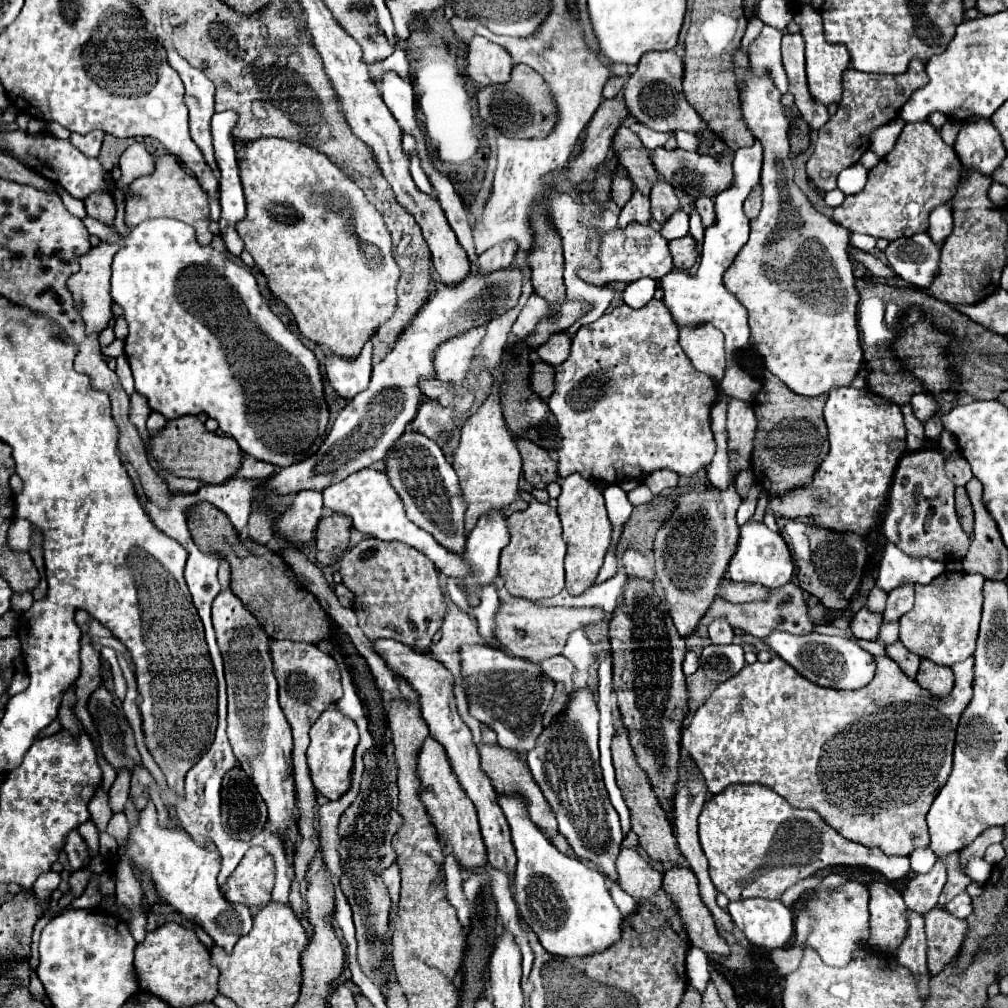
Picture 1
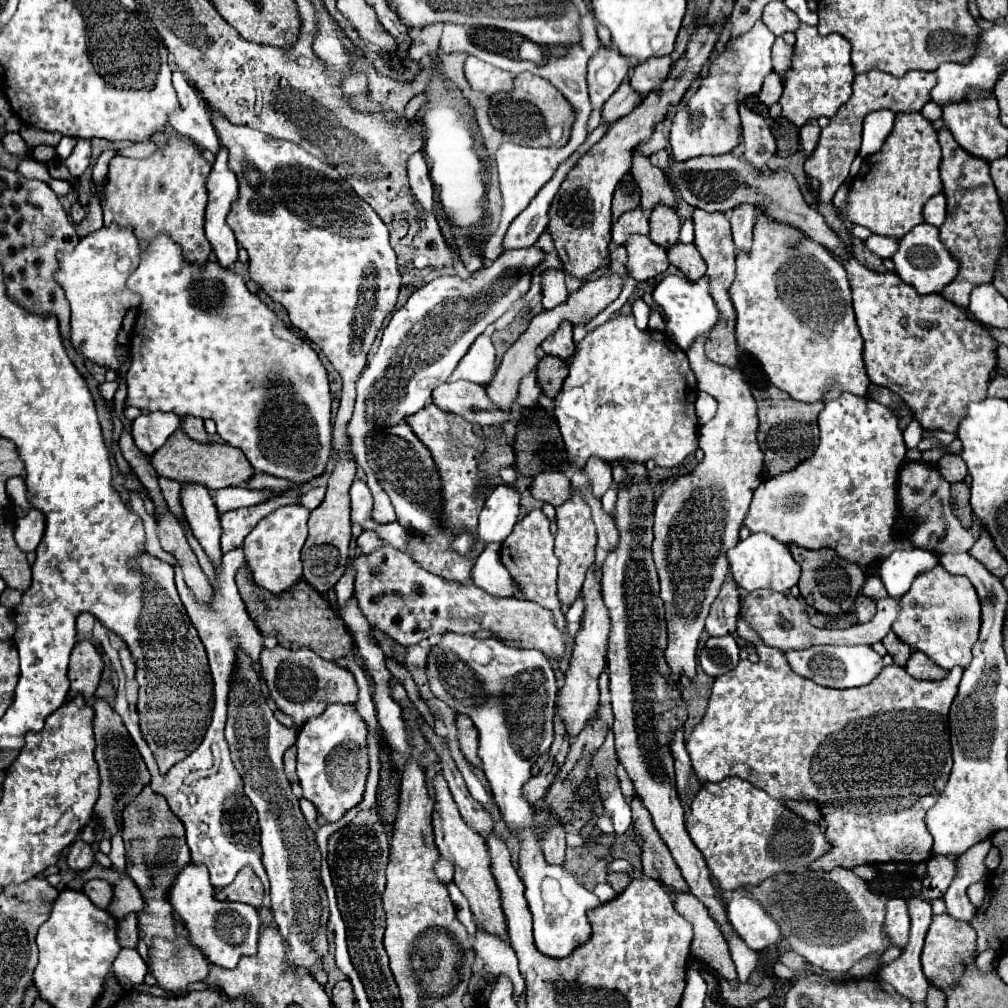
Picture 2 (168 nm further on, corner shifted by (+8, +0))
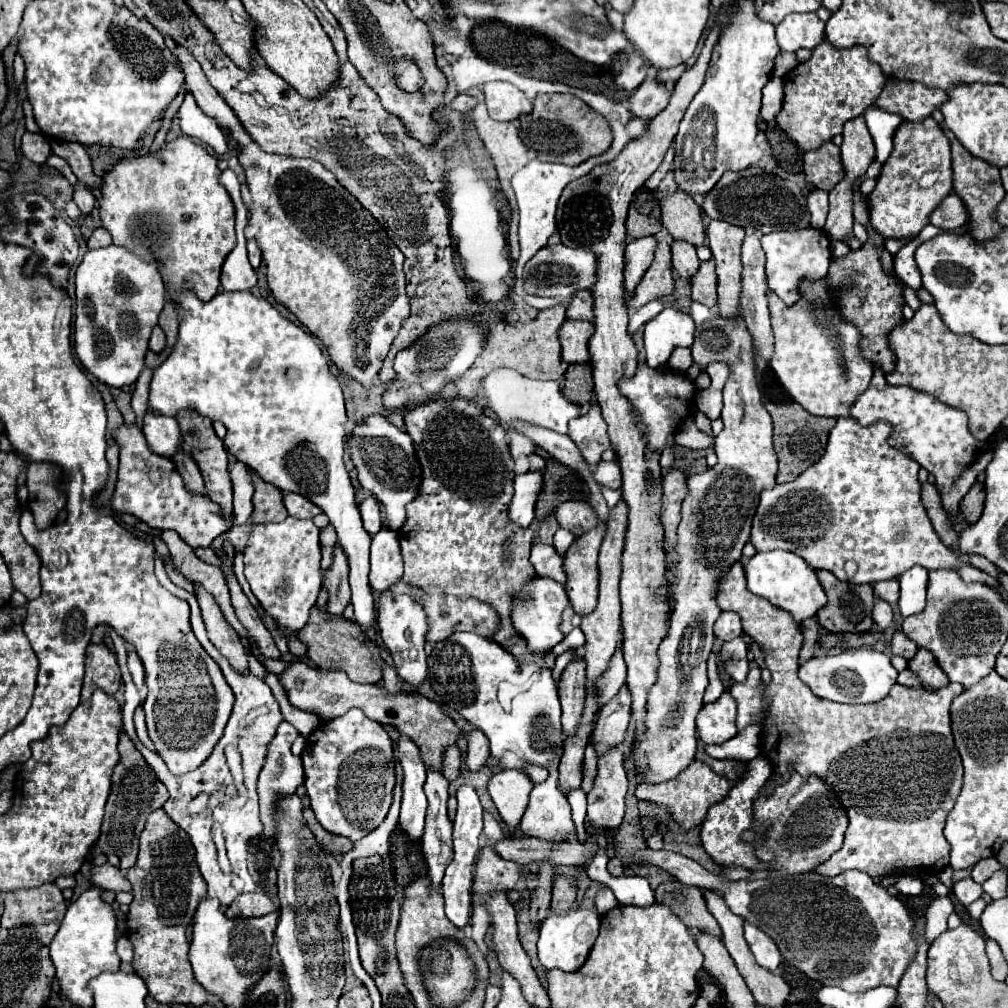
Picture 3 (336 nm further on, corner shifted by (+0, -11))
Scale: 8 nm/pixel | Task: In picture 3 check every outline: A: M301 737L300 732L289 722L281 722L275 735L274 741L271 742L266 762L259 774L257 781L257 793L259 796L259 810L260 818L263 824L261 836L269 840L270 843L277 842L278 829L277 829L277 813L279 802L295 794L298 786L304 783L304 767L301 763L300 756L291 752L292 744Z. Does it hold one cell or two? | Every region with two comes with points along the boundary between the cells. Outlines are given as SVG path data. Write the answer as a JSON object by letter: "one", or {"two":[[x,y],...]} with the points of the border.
{"A":"one"}

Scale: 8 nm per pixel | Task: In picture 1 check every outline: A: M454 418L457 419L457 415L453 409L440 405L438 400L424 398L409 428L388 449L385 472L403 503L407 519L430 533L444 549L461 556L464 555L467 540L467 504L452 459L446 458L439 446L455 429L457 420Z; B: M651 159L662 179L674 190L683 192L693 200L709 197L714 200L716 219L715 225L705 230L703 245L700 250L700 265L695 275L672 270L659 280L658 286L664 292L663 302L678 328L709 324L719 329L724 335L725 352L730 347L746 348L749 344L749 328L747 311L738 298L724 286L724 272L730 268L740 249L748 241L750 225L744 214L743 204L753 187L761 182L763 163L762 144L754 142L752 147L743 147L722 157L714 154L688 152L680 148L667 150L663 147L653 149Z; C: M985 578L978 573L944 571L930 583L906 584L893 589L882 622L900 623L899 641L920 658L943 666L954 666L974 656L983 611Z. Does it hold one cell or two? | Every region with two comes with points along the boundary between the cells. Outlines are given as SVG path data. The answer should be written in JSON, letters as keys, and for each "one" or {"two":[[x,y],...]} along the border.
{"A":{"two":[[409,428],[424,434],[439,442]]},"B":{"two":[[734,154],[732,162],[733,182],[729,187],[722,190],[714,200]]},"C":{"two":[[915,584],[914,600],[911,608],[899,622]]}}

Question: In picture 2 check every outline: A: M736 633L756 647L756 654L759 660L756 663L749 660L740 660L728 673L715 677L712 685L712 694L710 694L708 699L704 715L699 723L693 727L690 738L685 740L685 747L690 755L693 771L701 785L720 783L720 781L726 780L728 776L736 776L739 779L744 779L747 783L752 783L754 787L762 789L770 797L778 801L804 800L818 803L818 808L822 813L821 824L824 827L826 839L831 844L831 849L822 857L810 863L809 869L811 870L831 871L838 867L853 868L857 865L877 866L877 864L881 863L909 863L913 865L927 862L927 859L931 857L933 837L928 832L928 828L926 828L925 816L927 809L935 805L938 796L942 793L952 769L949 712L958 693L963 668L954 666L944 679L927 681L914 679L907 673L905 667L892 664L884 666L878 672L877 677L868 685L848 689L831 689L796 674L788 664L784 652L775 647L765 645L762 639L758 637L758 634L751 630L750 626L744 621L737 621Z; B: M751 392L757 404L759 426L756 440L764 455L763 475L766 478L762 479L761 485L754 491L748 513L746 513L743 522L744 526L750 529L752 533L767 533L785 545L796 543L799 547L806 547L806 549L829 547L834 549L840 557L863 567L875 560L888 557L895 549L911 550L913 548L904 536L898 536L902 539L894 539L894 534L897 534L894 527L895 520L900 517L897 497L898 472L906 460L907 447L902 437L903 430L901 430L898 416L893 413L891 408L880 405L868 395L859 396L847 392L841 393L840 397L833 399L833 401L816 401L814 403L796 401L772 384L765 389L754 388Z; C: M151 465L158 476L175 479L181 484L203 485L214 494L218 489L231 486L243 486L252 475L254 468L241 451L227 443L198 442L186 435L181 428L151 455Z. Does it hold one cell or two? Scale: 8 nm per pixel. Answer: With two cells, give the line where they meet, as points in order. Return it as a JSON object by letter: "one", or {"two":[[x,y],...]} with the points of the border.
{"A":"one","B":{"two":[[825,402],[817,417],[818,444],[811,455],[791,470],[778,476],[766,478]]},"C":"one"}

